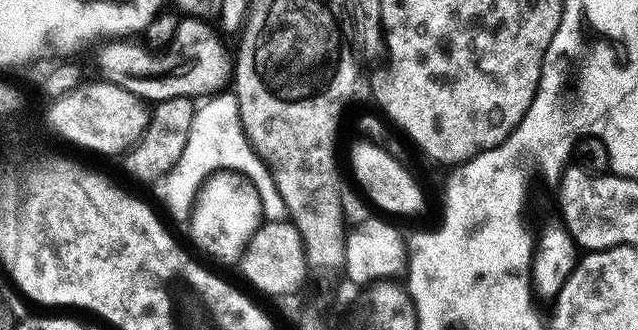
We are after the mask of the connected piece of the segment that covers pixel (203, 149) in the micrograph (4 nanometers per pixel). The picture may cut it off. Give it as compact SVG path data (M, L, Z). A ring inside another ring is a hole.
M232 93L212 95L195 106L192 130L188 132L188 142L184 144L184 153L180 153L180 161L176 161L176 165L172 165L172 169L160 183L162 203L166 206L165 214L167 216L170 214L172 218L179 219L182 225L189 224L190 215L194 212L194 198L198 196L194 183L202 186L198 179L201 179L203 183L206 182L202 171L206 171L209 175L213 175L216 171L237 171L247 179L254 175L250 182L258 179L258 183L262 183L262 190L258 192L258 195L260 197L266 195L266 199L270 199L270 203L278 203L280 193L274 195L276 185L270 187L270 183L274 179L272 177L266 179L266 174L270 172L269 169L262 171L262 168L266 166L265 161L255 152L250 155L252 151L246 151L248 143L242 143L242 136L246 134L246 131L244 128L238 131L241 124L238 99Z

